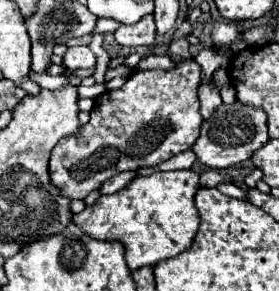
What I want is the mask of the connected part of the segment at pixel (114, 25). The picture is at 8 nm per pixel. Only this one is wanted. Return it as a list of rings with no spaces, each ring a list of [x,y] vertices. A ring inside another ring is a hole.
[[[98,18],[93,33],[115,32],[122,24],[109,18]]]

